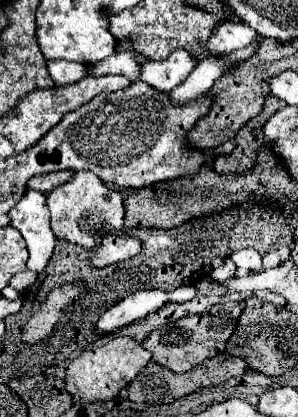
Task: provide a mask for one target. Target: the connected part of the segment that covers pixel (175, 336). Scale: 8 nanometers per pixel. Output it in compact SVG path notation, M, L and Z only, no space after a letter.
M233 301L219 303L219 305L213 305L203 315L183 317L183 319L177 319L175 323L169 323L169 325L155 329L143 341L143 347L147 347L153 353L153 359L159 365L163 365L175 373L183 373L183 371L189 371L189 369L201 365L205 359L215 357L217 353L225 351L225 343L231 337L231 333L235 331L239 315L241 315L239 303L233 303Z

